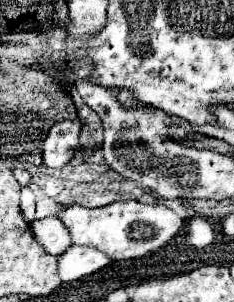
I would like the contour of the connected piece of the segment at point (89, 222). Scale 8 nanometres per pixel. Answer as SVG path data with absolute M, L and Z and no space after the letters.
M115 201L99 209L87 209L79 205L67 207L59 219L65 223L65 227L71 231L71 239L77 245L91 245L99 251L107 253L113 259L137 259L145 257L147 253L153 253L169 243L173 239L183 219L163 203L155 205L143 205L139 201Z

